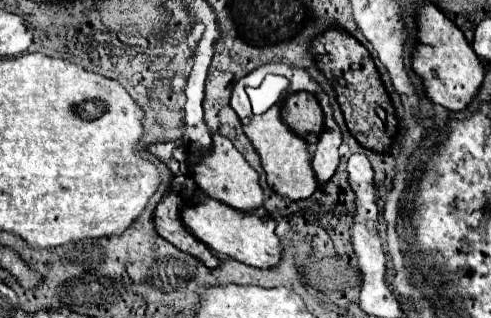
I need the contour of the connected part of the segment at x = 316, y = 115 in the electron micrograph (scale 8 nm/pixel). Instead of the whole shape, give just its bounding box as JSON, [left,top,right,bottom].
[282,93,322,143]

